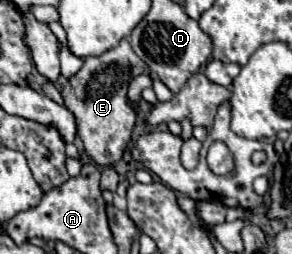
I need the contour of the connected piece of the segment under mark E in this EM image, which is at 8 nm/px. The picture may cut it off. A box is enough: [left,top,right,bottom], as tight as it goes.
[63,41,153,167]

